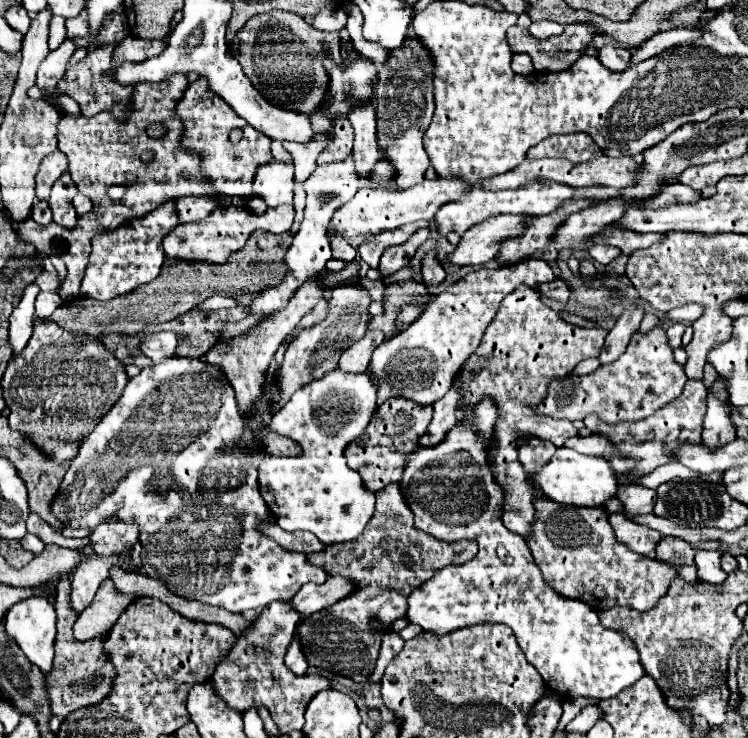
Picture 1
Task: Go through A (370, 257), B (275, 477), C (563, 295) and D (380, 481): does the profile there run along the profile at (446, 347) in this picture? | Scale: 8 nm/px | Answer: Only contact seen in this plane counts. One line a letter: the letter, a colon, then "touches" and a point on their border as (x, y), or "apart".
A: apart
B: touches (374, 386)
C: touches (546, 283)
D: touches (407, 399)

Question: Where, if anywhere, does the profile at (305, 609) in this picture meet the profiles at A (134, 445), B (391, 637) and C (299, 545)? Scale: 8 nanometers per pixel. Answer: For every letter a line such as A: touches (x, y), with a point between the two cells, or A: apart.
A: touches (306, 583)
B: apart
C: apart

